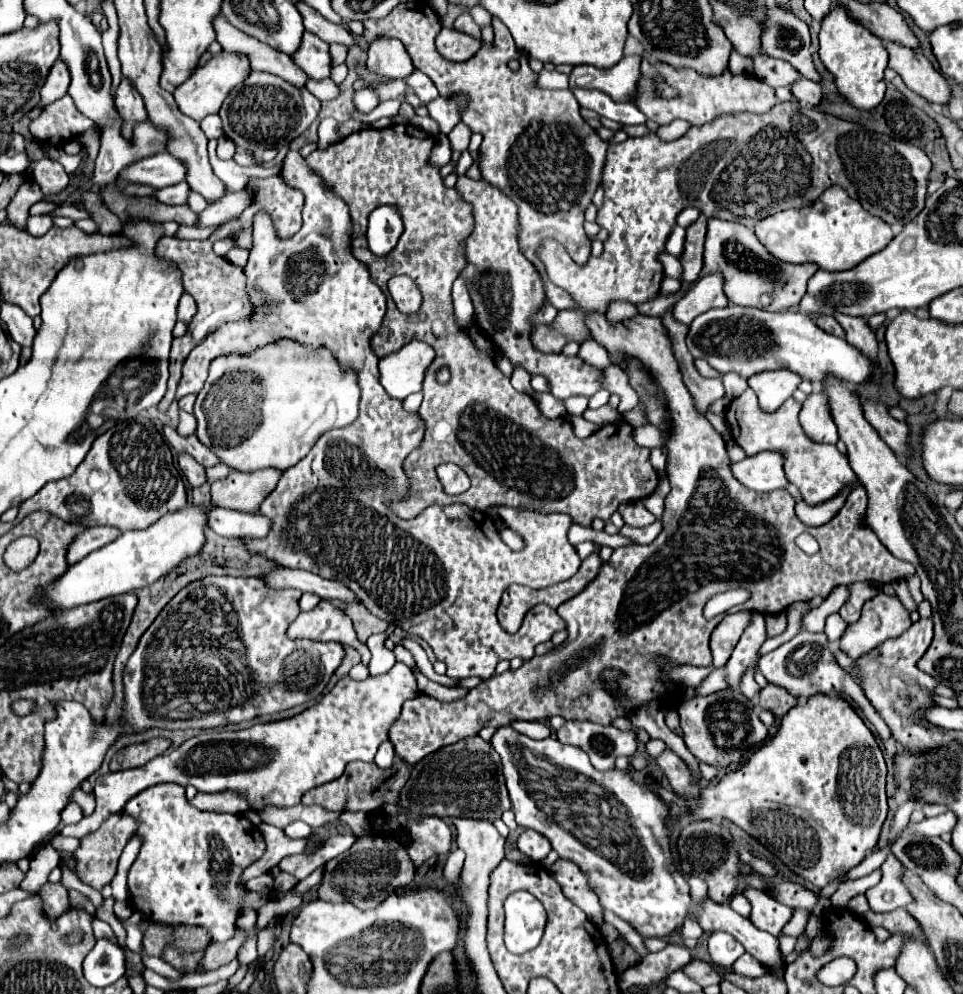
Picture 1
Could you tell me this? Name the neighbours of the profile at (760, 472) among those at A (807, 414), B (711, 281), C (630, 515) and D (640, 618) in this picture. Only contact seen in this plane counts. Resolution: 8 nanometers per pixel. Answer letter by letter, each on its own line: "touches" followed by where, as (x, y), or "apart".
A: apart
B: apart
C: apart
D: touches (748, 487)

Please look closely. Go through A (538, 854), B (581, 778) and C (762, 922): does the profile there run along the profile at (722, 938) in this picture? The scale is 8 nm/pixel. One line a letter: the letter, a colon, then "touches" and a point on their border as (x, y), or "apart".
A: apart
B: touches (733, 937)
C: apart

